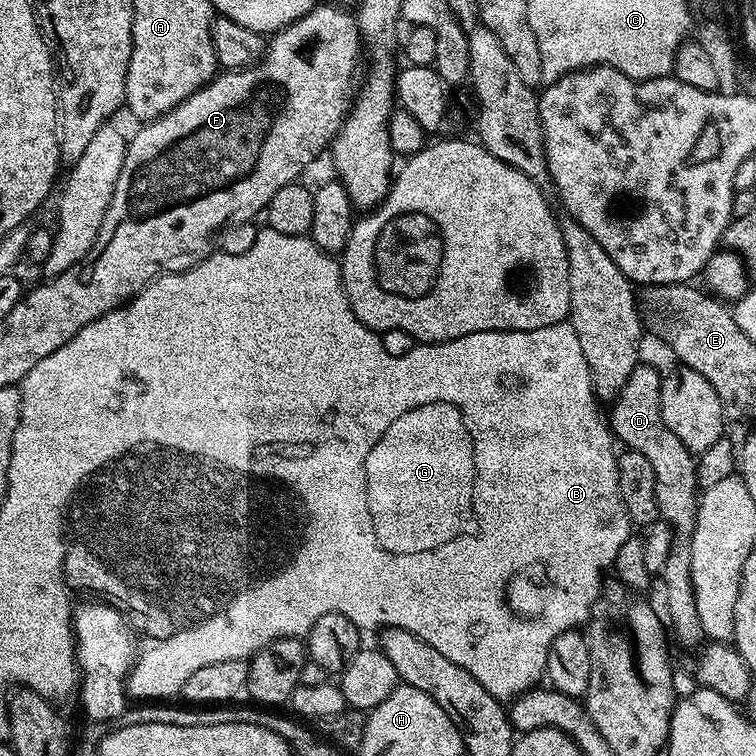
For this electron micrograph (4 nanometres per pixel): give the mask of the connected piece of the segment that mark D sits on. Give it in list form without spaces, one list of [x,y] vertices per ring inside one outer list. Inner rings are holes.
[[[647,362],[637,364],[630,378],[626,378],[626,386],[622,386],[611,405],[610,431],[621,445],[624,443],[625,449],[650,458],[660,519],[672,527],[672,549],[666,558],[666,566],[658,574],[659,579],[664,579],[664,604],[668,607],[668,616],[672,619],[677,638],[688,644],[699,645],[705,635],[696,605],[696,588],[692,584],[692,539],[700,505],[696,456],[689,448],[682,446],[678,434],[674,434],[674,430],[662,422],[661,383],[661,373],[656,373]]]

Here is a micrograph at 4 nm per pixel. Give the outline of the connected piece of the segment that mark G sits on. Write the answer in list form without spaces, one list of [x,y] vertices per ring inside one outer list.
[[[436,396],[436,400],[424,400],[424,404],[412,404],[412,408],[404,408],[400,416],[392,416],[392,420],[388,420],[384,428],[380,428],[380,436],[372,440],[374,452],[392,452],[392,464],[400,464],[400,528],[396,528],[396,532],[400,532],[400,552],[420,552],[420,548],[432,548],[432,544],[440,544],[440,540],[448,540],[448,536],[456,536],[456,532],[464,528],[464,520],[468,520],[468,492],[472,492],[472,448],[468,448],[468,436],[464,436],[464,424],[460,424],[462,414],[468,414],[464,412],[464,404],[456,404],[456,400],[448,400],[448,396]]]

